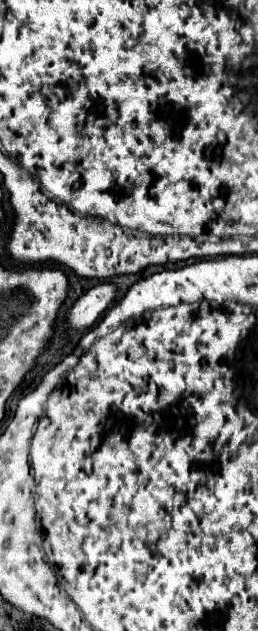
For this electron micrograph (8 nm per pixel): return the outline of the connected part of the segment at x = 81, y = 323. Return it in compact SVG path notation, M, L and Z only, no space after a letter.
M100 283L92 287L74 303L74 307L66 315L66 321L74 329L92 327L98 321L98 317L112 305L112 301L116 299L116 293L118 293L118 287L114 283Z

